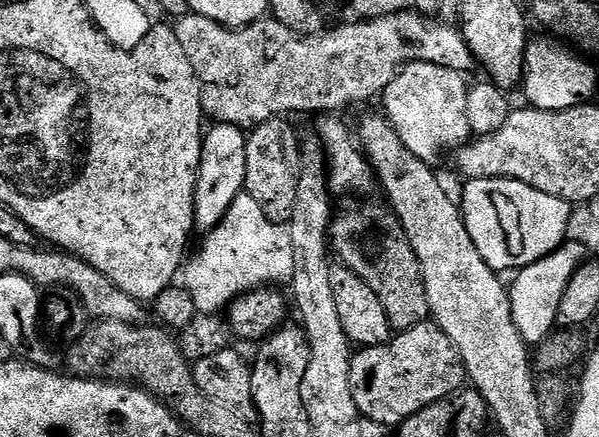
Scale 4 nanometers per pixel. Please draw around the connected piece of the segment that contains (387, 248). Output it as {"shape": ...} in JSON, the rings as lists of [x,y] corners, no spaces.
{"shape":[[[355,199],[352,205],[336,212],[331,219],[329,249],[340,257],[341,265],[355,272],[372,289],[388,315],[392,330],[402,331],[428,320],[431,308],[417,255],[386,204],[371,199]]]}

